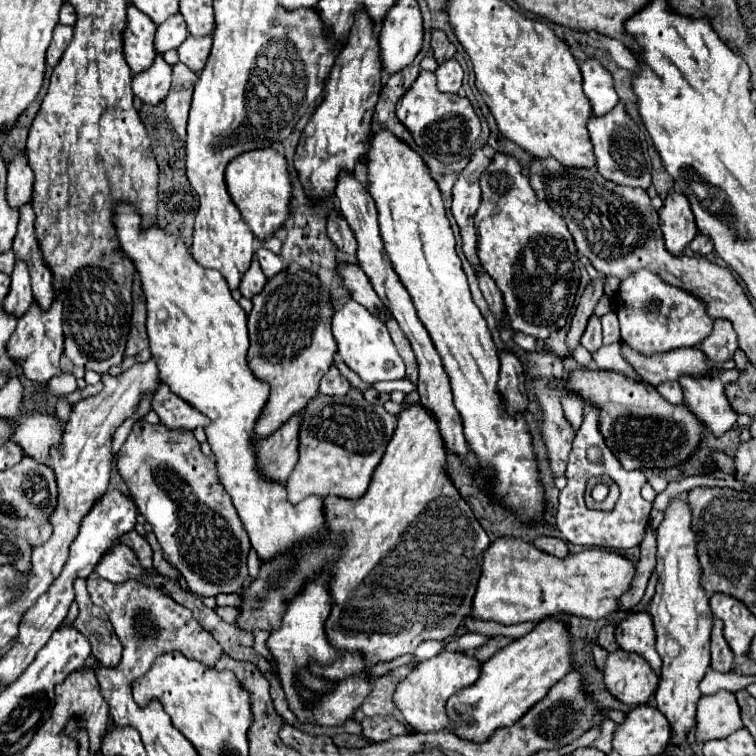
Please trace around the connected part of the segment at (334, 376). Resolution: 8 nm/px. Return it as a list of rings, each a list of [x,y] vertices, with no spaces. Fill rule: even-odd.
[[[332,364],[330,370],[324,374],[320,382],[320,394],[328,396],[344,396],[350,390],[350,382],[338,372],[338,368]]]

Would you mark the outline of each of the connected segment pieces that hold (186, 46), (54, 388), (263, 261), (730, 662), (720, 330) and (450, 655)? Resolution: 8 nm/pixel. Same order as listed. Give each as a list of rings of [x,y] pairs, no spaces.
[[[188,36],[186,42],[182,42],[182,46],[178,48],[180,62],[186,64],[186,66],[188,66],[190,70],[194,70],[196,74],[200,74],[202,68],[206,66],[210,48],[212,48],[212,38],[210,38],[210,36],[202,36],[202,38]]]
[[[60,374],[56,378],[52,378],[46,388],[50,390],[50,394],[54,396],[62,396],[62,394],[70,394],[76,390],[76,378],[72,374]]]
[[[258,248],[256,250],[256,258],[262,266],[262,272],[266,274],[266,278],[272,278],[276,272],[284,270],[284,262],[280,260],[280,256],[276,256],[274,252],[266,250],[266,248]]]
[[[714,618],[712,642],[710,642],[710,668],[716,672],[730,672],[734,668],[734,654],[722,636],[722,622]]]
[[[714,320],[712,334],[704,338],[704,342],[700,342],[700,350],[712,364],[722,364],[730,360],[736,348],[738,348],[736,332],[728,320]]]
[[[440,652],[438,656],[430,660],[418,662],[412,672],[404,680],[396,684],[396,690],[392,694],[392,700],[396,708],[402,712],[404,720],[416,730],[416,732],[436,732],[436,730],[448,730],[450,720],[444,712],[446,700],[456,694],[458,690],[470,686],[480,676],[480,664],[476,658],[462,654],[462,652]]]

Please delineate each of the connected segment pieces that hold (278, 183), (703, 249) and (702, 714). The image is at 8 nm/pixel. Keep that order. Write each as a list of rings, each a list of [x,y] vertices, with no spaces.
[[[260,148],[238,154],[224,172],[224,180],[228,194],[234,198],[234,204],[242,212],[244,222],[252,228],[258,240],[272,236],[272,232],[276,232],[282,226],[282,222],[290,216],[292,184],[286,168],[286,158],[280,152],[272,148]]]
[[[698,234],[698,236],[690,242],[690,250],[692,250],[694,254],[698,254],[698,256],[708,256],[708,254],[714,250],[714,246],[712,246],[712,242],[710,242],[708,236]]]
[[[720,690],[712,696],[702,696],[696,708],[696,742],[704,744],[710,740],[728,738],[744,726],[736,696],[732,692]]]

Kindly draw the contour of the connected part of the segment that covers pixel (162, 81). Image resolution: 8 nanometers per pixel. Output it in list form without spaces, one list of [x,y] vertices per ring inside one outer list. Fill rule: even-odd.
[[[158,54],[152,68],[134,76],[134,80],[132,80],[134,96],[140,98],[140,102],[144,102],[148,106],[160,104],[170,90],[170,74],[172,74],[172,68]]]

